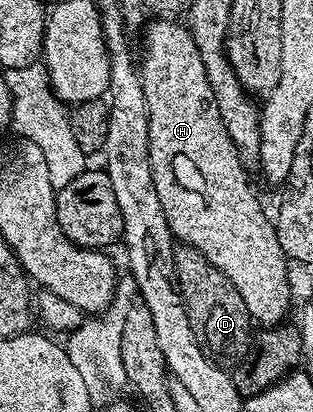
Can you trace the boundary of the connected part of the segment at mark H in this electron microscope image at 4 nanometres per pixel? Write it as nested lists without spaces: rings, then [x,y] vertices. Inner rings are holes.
[[[155,19],[145,28],[144,34],[146,34],[146,60],[140,63],[140,74],[142,76],[142,88],[144,89],[144,101],[146,102],[146,113],[148,115],[148,157],[152,165],[152,181],[156,185],[156,197],[160,197],[160,205],[164,209],[164,217],[168,221],[168,229],[174,234],[175,240],[179,244],[204,253],[204,257],[208,257],[208,261],[212,261],[212,265],[216,265],[216,269],[220,269],[220,273],[224,277],[228,277],[228,281],[234,286],[236,293],[240,293],[240,297],[244,297],[244,305],[255,324],[262,323],[258,325],[263,328],[277,327],[285,320],[282,318],[290,311],[290,271],[286,268],[288,260],[284,249],[280,249],[278,233],[271,216],[270,219],[266,216],[266,211],[262,208],[261,201],[254,196],[254,191],[250,188],[250,179],[246,176],[247,164],[242,156],[239,155],[232,137],[228,137],[228,129],[220,117],[220,109],[216,105],[216,97],[212,93],[212,85],[208,85],[208,73],[204,69],[204,61],[200,57],[200,49],[196,49],[196,41],[190,36],[189,30],[183,24],[181,27],[178,21]]]

